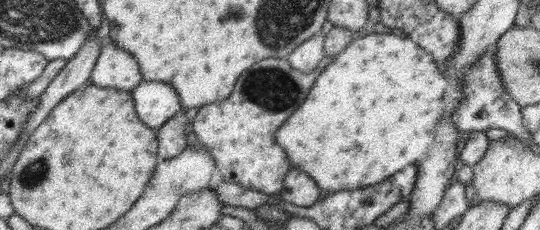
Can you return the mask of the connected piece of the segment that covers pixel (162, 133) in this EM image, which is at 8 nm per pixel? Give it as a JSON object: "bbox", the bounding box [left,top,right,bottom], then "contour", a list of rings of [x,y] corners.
{"bbox":[156,113,189,160],"contour":[[[177,113],[156,129],[160,160],[171,159],[187,148],[186,134],[189,130],[189,123],[185,114]]]}

